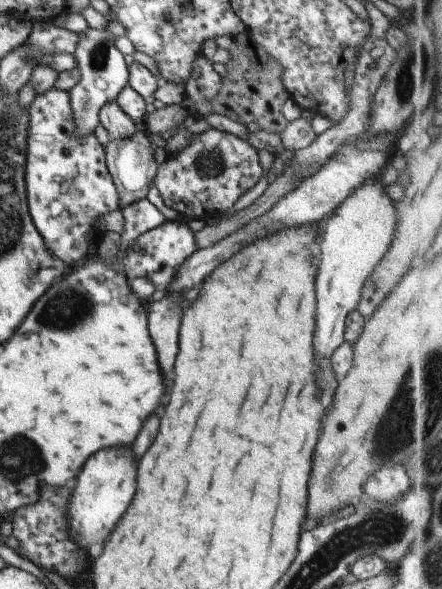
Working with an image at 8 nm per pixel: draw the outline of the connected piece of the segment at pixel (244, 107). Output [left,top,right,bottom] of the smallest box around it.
[210,31,289,134]

